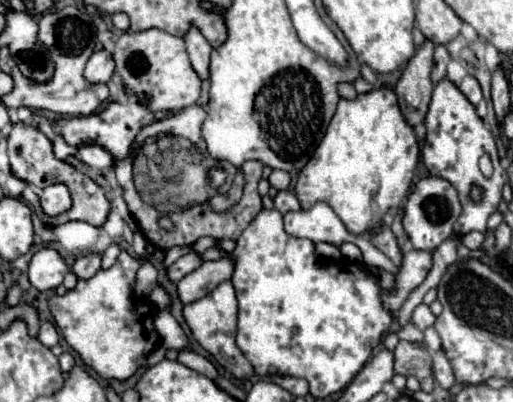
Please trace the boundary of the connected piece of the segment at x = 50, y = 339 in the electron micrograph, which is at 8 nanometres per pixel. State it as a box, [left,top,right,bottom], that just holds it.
[38,322,58,348]

